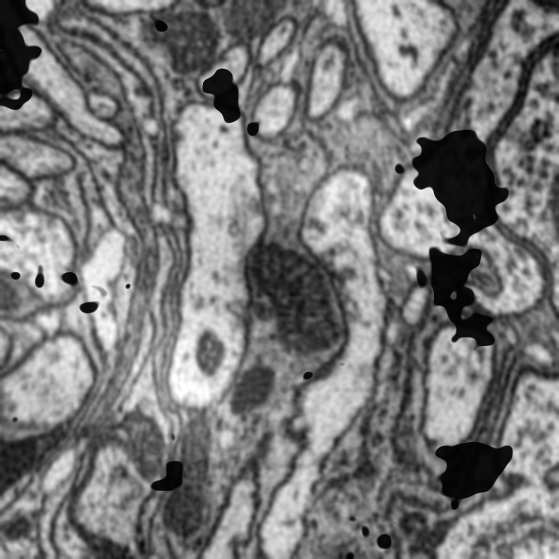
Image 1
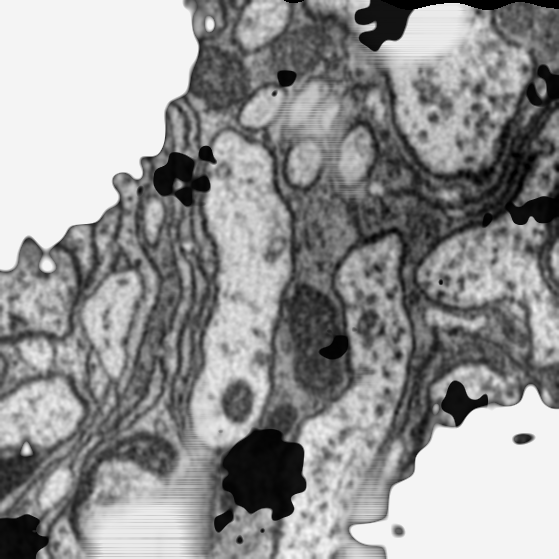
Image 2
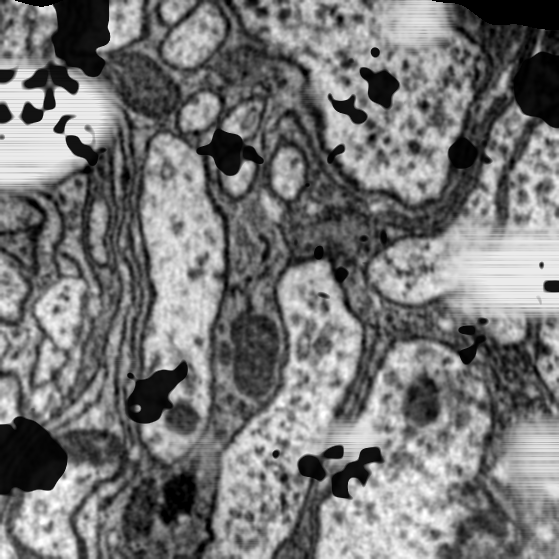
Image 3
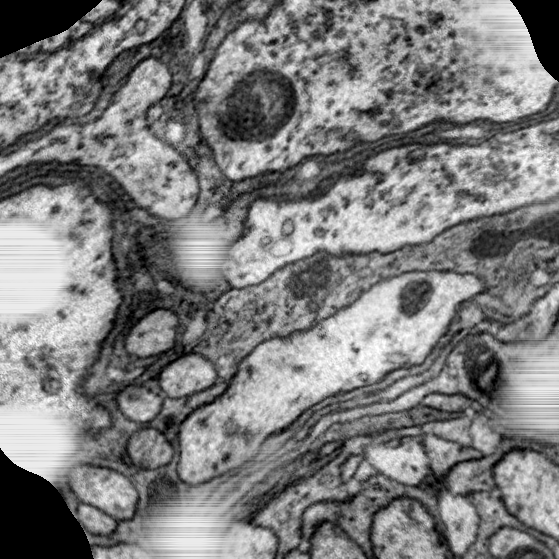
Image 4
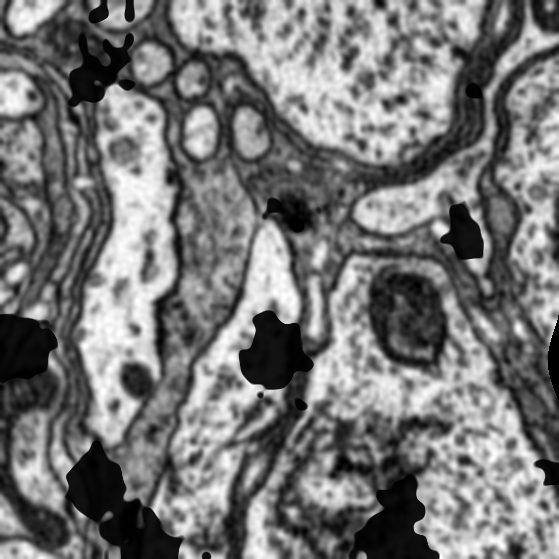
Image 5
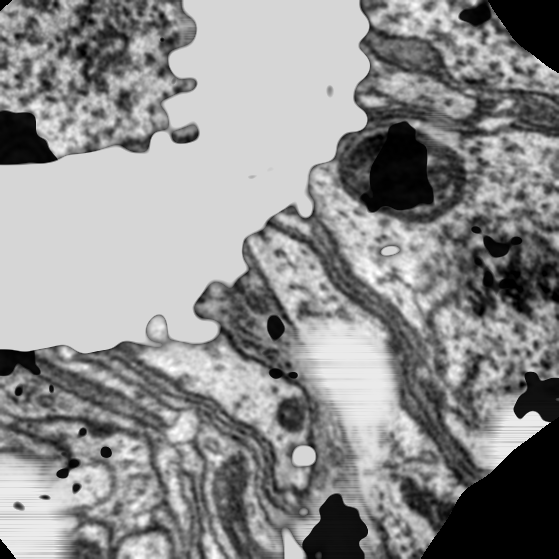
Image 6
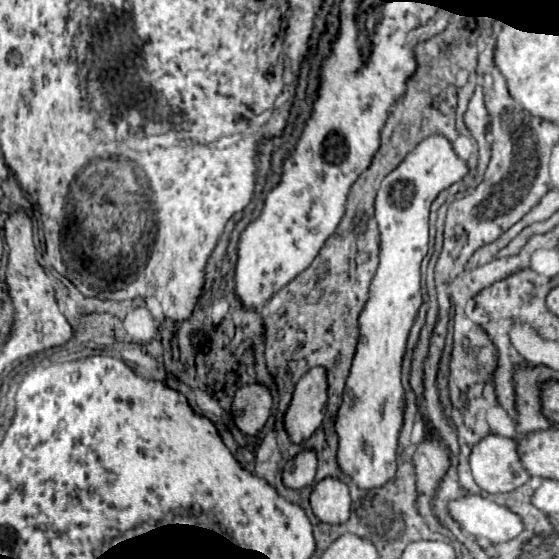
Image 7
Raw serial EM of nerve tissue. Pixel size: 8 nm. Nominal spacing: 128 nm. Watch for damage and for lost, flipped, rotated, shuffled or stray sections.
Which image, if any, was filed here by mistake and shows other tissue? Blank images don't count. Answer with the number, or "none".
none

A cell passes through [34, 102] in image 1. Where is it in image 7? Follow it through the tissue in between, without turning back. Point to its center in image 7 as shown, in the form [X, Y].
[495, 466]

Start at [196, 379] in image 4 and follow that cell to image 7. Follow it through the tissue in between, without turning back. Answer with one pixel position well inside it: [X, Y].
[306, 408]

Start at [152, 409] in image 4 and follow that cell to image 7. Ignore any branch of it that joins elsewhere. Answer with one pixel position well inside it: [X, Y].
[295, 474]

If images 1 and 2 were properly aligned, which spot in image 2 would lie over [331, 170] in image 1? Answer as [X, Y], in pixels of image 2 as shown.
[371, 218]

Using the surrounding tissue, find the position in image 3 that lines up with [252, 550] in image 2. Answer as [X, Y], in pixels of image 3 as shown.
[210, 545]

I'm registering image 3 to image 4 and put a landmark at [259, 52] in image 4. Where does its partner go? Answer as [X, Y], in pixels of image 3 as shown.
[467, 427]

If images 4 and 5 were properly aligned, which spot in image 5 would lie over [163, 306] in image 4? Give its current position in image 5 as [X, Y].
[276, 144]

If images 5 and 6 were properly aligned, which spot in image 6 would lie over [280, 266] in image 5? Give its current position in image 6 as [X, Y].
[280, 230]

